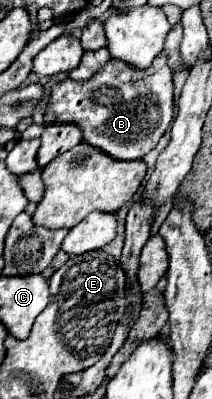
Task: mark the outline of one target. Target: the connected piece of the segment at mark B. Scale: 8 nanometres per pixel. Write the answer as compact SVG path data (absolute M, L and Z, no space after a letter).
M163 50L147 70L131 68L121 60L109 60L99 72L87 82L75 82L67 78L51 86L49 106L45 108L45 124L77 124L83 132L83 142L93 144L93 148L103 150L115 160L141 160L147 152L151 152L159 138L165 134L173 120L173 74L167 64L167 52Z

